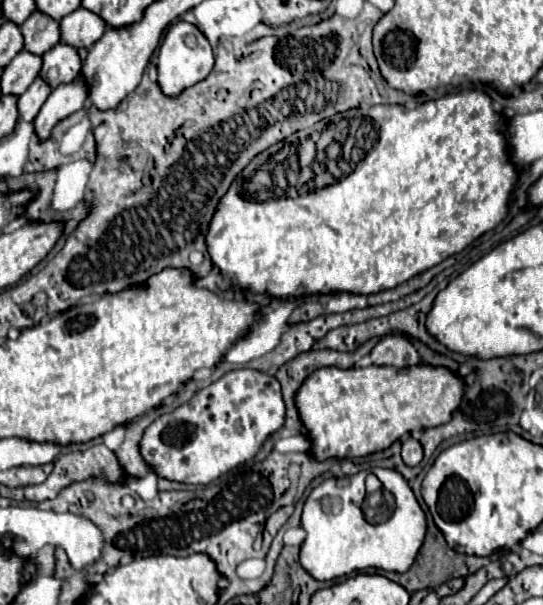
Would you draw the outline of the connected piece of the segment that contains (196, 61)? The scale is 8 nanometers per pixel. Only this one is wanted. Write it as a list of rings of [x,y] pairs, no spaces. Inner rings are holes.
[[[175,22],[169,32],[165,34],[163,42],[161,42],[161,48],[159,48],[159,58],[157,58],[157,72],[159,72],[159,88],[165,96],[169,98],[175,98],[179,96],[185,88],[191,88],[195,86],[197,82],[205,80],[207,74],[211,72],[213,68],[213,50],[211,50],[211,44],[207,42],[207,38],[189,22]],[[193,34],[197,38],[197,48],[189,48],[185,44],[185,38]]]

